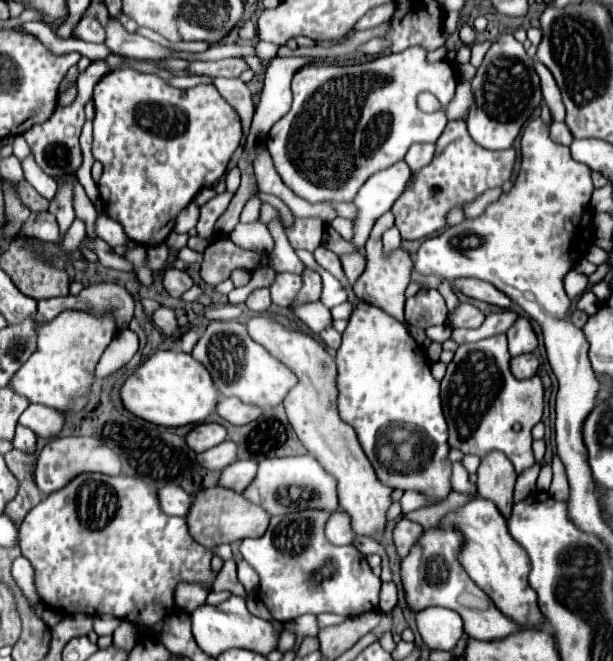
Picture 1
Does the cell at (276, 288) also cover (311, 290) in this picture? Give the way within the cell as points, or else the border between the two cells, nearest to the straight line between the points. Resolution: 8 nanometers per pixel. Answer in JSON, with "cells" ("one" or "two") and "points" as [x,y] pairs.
{"cells":"two","points":[[290,307],[290,305],[294,302],[294,299],[297,297],[299,290],[301,289],[301,276]]}

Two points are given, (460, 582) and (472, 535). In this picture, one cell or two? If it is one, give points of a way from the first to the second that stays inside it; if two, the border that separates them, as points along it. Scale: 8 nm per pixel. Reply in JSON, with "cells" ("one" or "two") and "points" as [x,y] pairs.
{"cells":"two","points":[[446,530],[456,530],[463,537],[463,543],[456,553],[456,559],[458,559],[459,564],[471,577],[471,580],[486,594]]}

